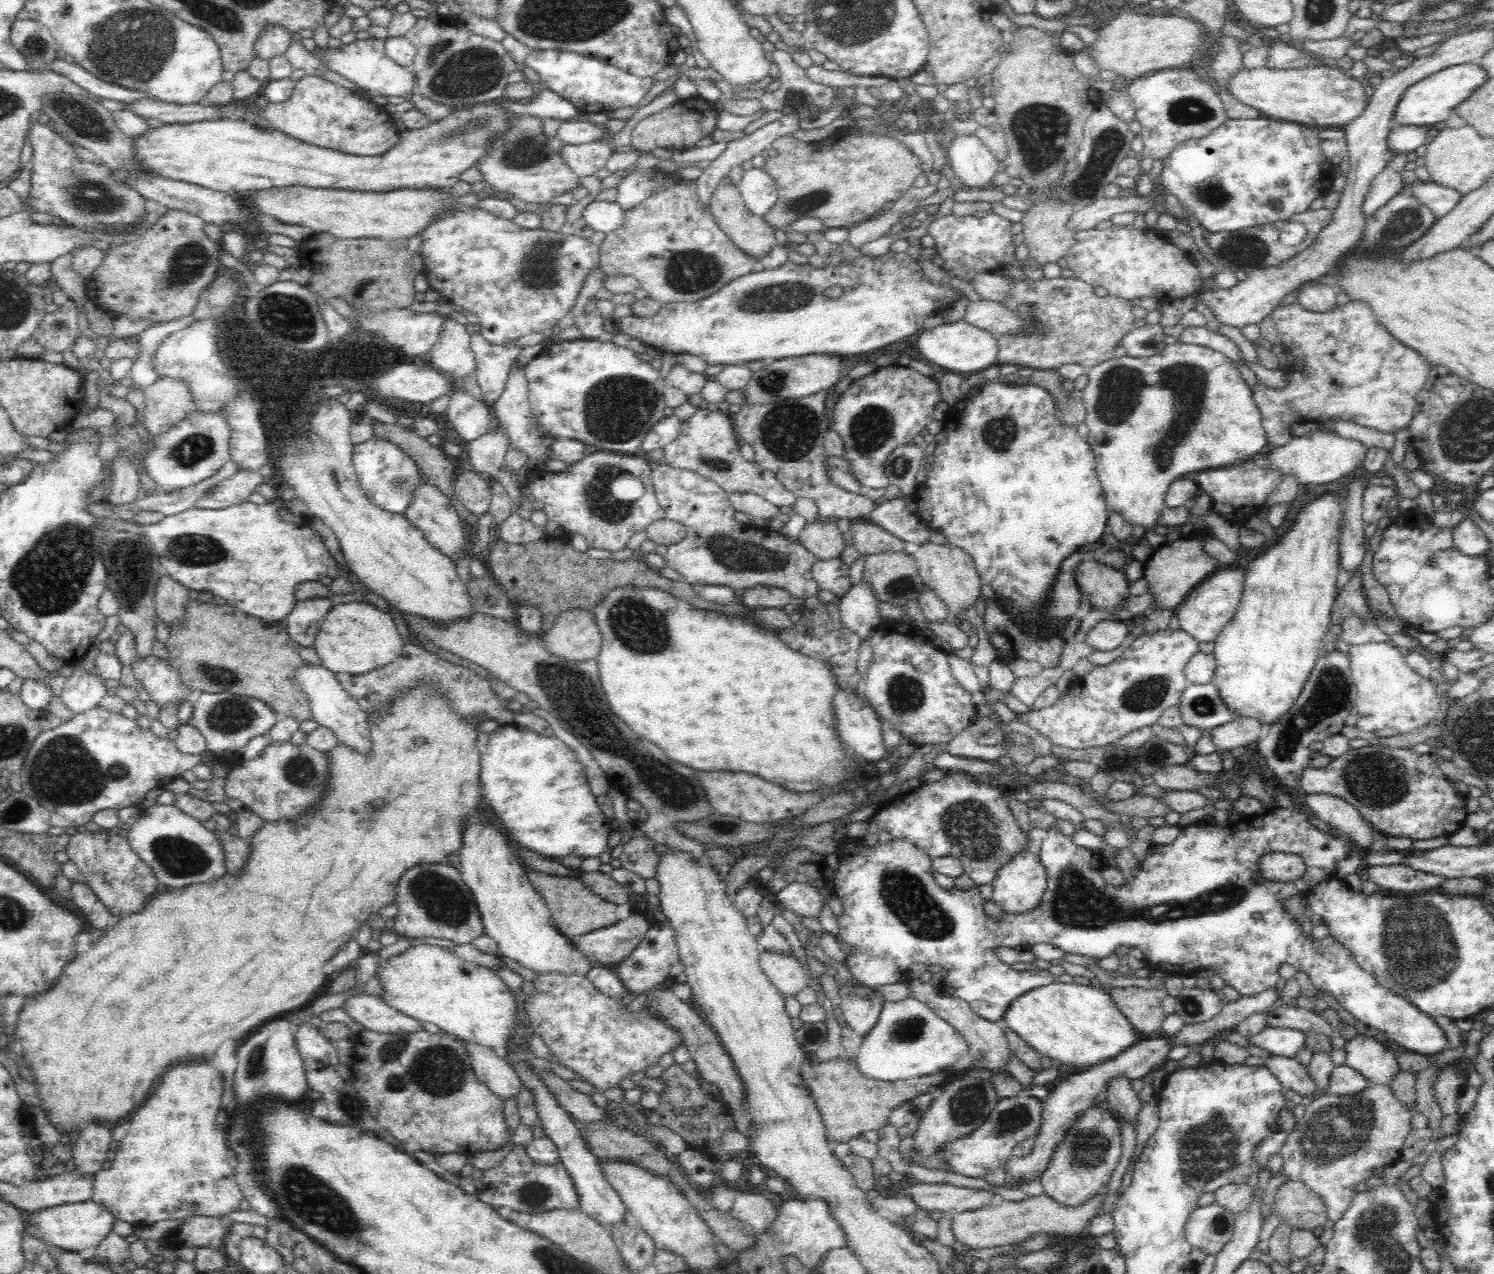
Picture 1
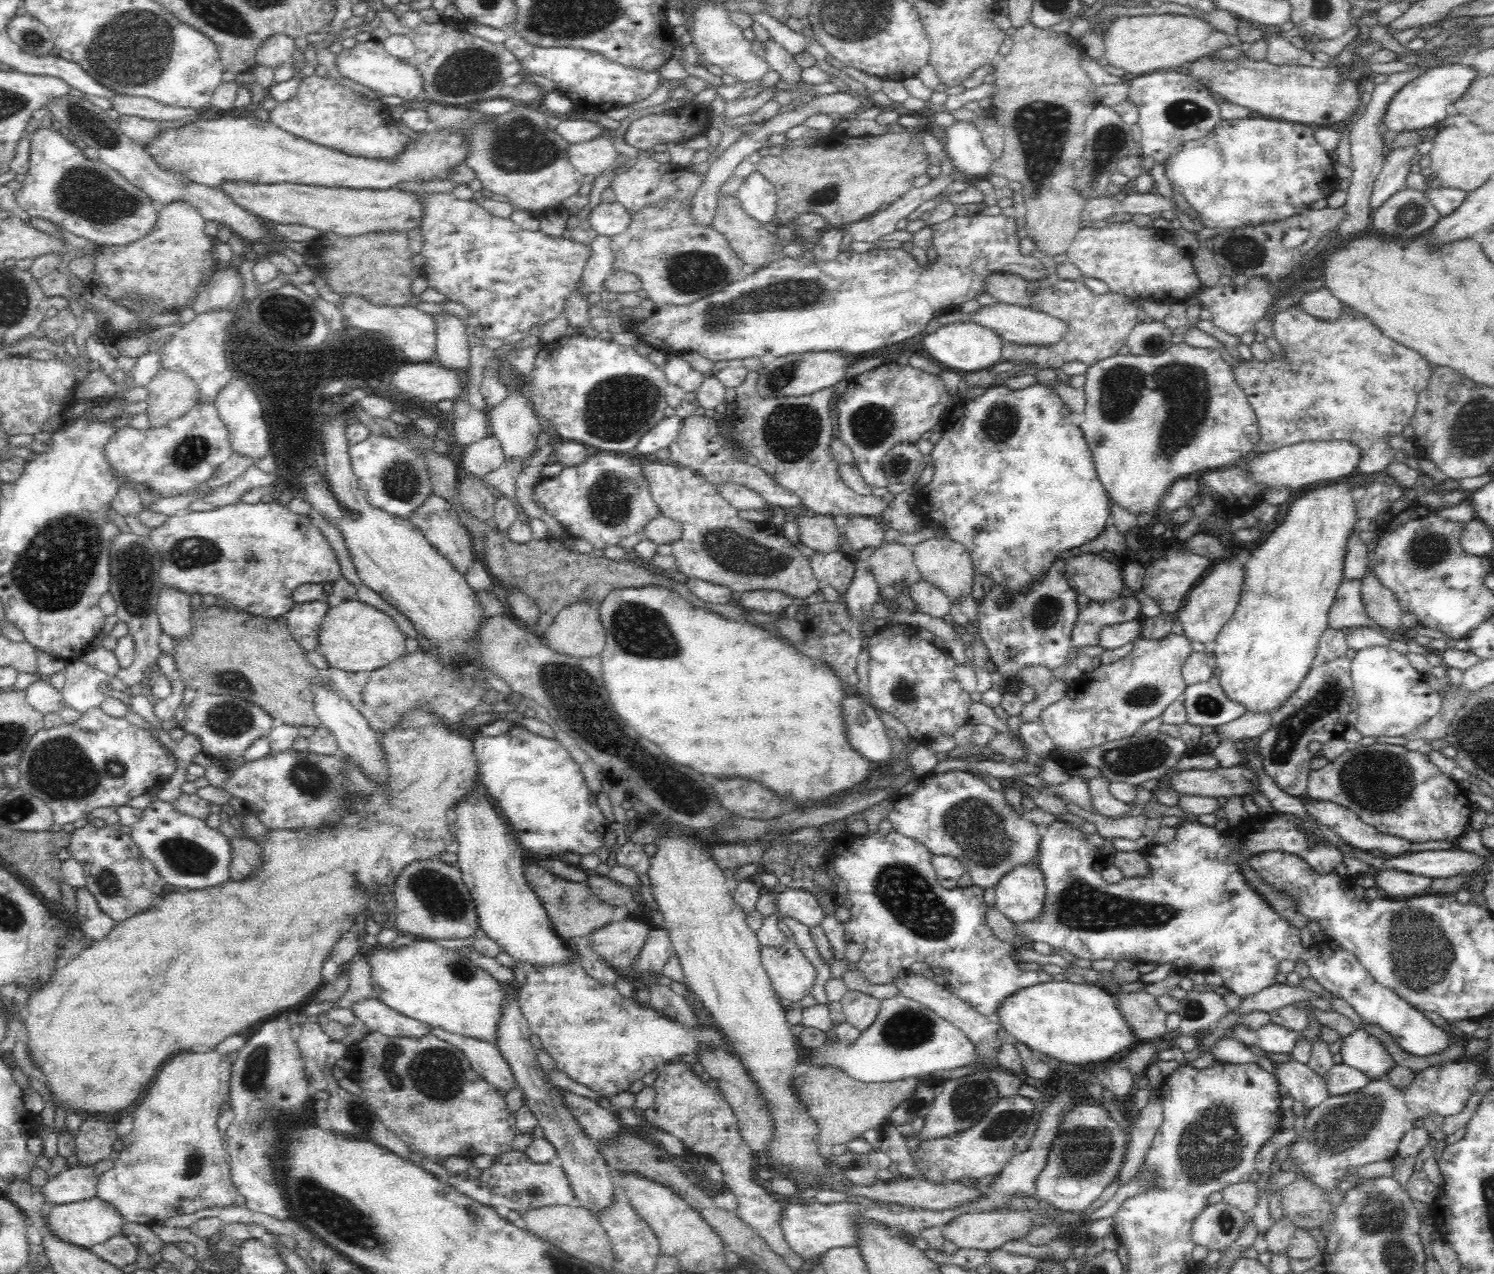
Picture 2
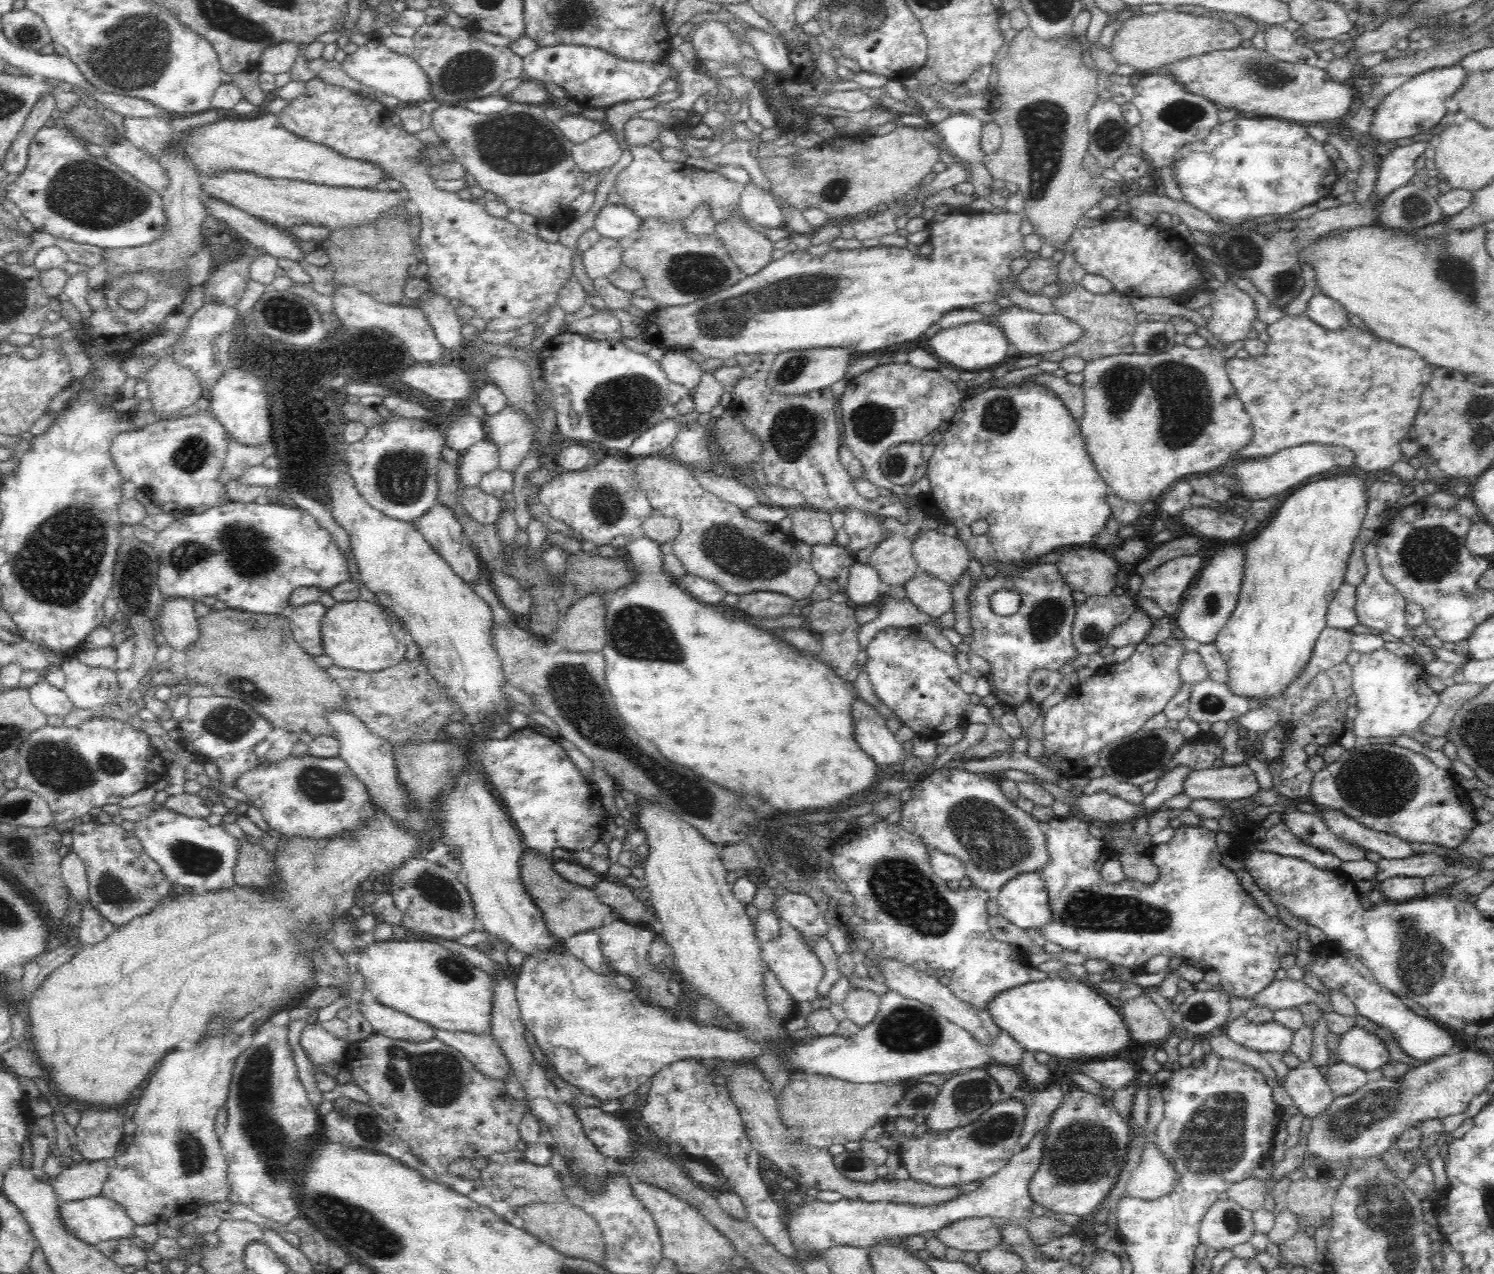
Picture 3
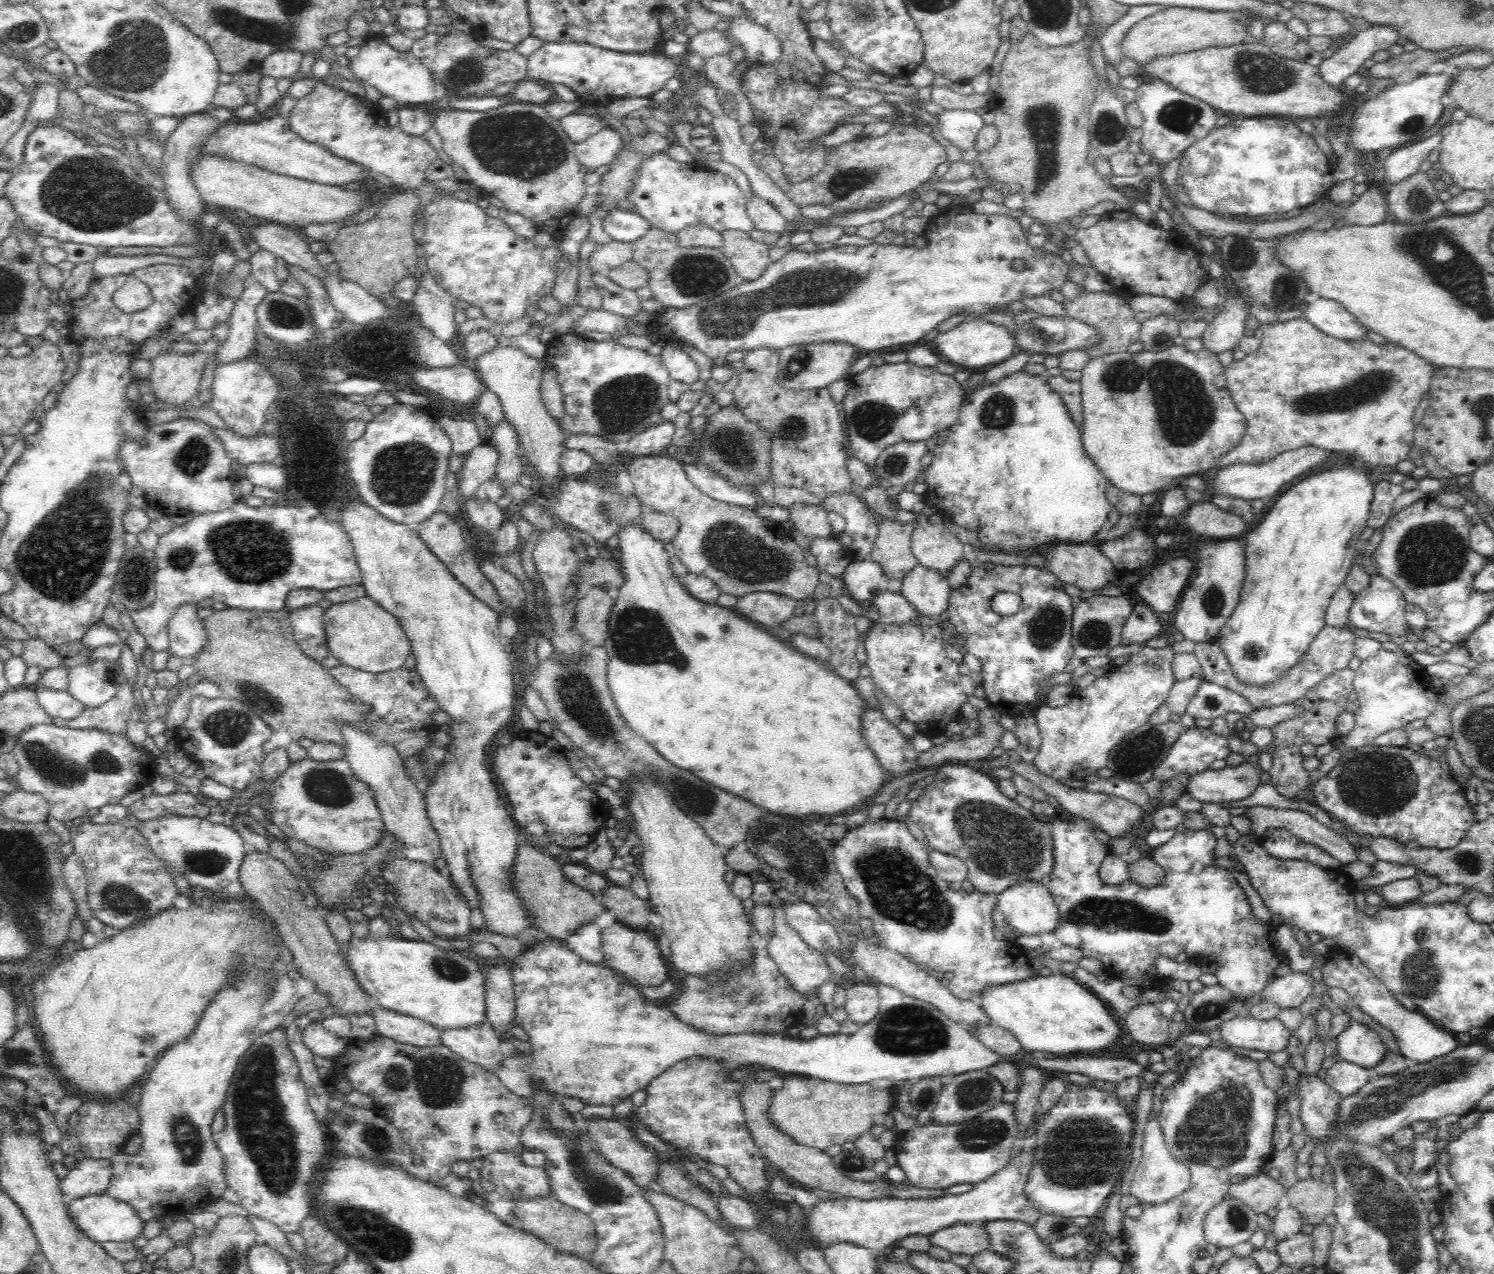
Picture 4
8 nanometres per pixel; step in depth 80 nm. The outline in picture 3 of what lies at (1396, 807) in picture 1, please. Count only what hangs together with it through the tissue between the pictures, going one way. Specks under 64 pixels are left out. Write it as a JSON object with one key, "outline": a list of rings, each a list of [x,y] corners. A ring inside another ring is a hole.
{"outline":[[[1363,742],[1356,748],[1345,749],[1345,751],[1335,760],[1334,763],[1328,764],[1325,768],[1322,768],[1318,773],[1314,774],[1311,783],[1311,790],[1309,796],[1312,797],[1312,801],[1317,808],[1328,808],[1338,810],[1344,815],[1357,820],[1364,827],[1370,828],[1378,833],[1385,833],[1388,835],[1396,836],[1401,840],[1408,843],[1424,843],[1424,844],[1437,844],[1440,846],[1448,847],[1449,849],[1456,849],[1460,847],[1470,836],[1470,832],[1477,826],[1475,813],[1471,801],[1469,800],[1468,793],[1464,788],[1460,787],[1455,782],[1454,776],[1446,772],[1440,767],[1436,767],[1428,757],[1422,753],[1416,753],[1410,749],[1399,747],[1391,743],[1368,743]]]}

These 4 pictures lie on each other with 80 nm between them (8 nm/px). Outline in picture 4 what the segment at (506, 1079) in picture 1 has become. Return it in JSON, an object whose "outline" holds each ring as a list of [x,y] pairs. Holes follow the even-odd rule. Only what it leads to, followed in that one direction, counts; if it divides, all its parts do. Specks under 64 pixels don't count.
{"outline":[[[487,1021],[473,1027],[443,1030],[440,1033],[440,1042],[464,1060],[494,1074],[506,1058],[501,1052],[500,1038]]]}

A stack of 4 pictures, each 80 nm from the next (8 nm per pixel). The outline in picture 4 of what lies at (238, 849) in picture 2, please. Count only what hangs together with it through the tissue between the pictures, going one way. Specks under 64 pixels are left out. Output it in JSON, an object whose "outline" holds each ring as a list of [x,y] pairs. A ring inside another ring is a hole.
{"outline":[[[247,848],[240,864],[238,880],[245,894],[258,902],[264,913],[278,924],[284,944],[294,954],[294,964],[298,966],[299,974],[312,980],[317,990],[331,996],[331,1008],[336,1009],[338,1014],[368,1013],[370,1006],[355,974],[345,961],[341,946],[334,940],[323,914],[305,904],[298,881],[286,865],[269,853]]]}

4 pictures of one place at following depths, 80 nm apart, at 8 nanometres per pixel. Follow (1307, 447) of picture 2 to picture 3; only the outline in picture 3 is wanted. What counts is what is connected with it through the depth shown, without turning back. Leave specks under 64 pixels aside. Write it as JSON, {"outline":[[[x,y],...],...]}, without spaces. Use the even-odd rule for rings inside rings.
{"outline":[[[1308,443],[1300,446],[1285,448],[1262,458],[1254,458],[1238,462],[1232,466],[1233,475],[1239,480],[1235,492],[1239,492],[1250,501],[1265,499],[1270,494],[1282,494],[1301,484],[1308,484],[1310,478],[1318,476],[1339,476],[1355,470],[1356,455],[1347,446],[1334,444]]]}

